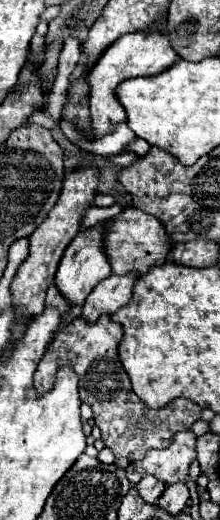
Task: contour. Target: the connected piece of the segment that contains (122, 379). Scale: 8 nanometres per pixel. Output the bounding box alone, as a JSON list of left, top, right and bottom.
[34,314,200,460]

